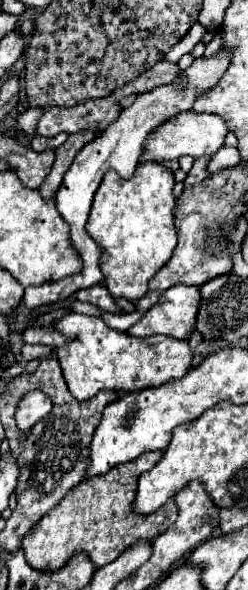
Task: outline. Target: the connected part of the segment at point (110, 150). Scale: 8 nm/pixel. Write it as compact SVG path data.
M219 50L217 54L213 54L211 58L197 58L187 70L185 70L185 76L187 76L187 84L189 84L189 90L187 92L175 92L173 84L165 86L165 88L155 88L151 92L145 92L145 94L139 94L135 98L135 102L129 106L129 108L123 108L123 112L119 114L119 118L115 122L111 122L95 140L91 140L89 144L83 146L83 150L75 156L71 168L67 170L65 178L63 178L63 184L59 188L59 192L55 194L55 202L57 202L57 210L59 214L63 216L63 220L69 224L71 228L71 246L79 252L81 260L83 260L83 268L81 272L73 274L73 276L67 276L67 278L61 278L61 280L55 280L55 282L45 282L41 286L29 286L25 290L25 304L27 308L35 310L39 306L45 306L45 304L53 304L53 302L63 302L67 300L73 292L81 290L81 288L91 288L95 284L99 284L99 280L103 278L101 270L99 270L99 258L101 258L101 248L95 244L95 240L87 234L85 230L85 224L87 224L87 218L89 218L89 210L91 210L91 202L93 202L93 196L95 196L95 190L99 186L99 182L103 180L103 174L107 170L115 170L119 172L119 176L131 176L139 164L139 158L143 154L143 148L145 148L145 140L147 136L159 128L161 124L173 120L177 114L185 112L185 110L191 110L191 104L195 100L195 96L201 92L201 90L209 90L217 84L219 76L227 70L229 66L229 60L231 60L231 54L229 50Z

